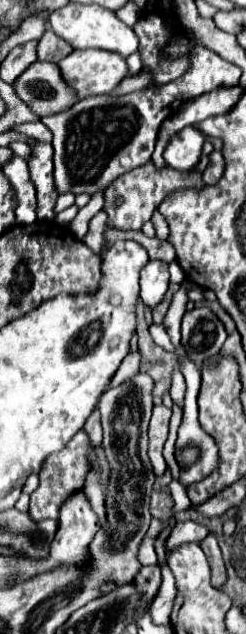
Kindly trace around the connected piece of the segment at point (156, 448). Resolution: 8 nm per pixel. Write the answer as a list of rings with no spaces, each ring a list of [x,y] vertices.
[[[156,405],[153,407],[152,416],[150,418],[150,428],[148,428],[148,436],[150,436],[150,448],[148,448],[148,456],[154,468],[156,478],[162,478],[166,472],[166,462],[162,458],[162,448],[164,442],[168,438],[168,422],[170,422],[170,408],[165,405]]]

